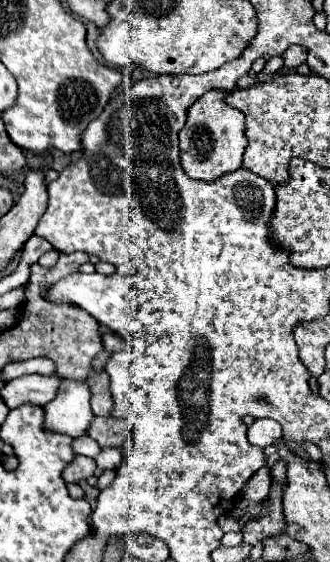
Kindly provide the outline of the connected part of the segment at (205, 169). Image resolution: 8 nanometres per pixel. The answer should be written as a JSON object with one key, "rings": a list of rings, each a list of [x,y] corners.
{"rings":[[[208,91],[188,109],[186,125],[180,131],[180,163],[188,177],[196,181],[216,181],[242,167],[244,149],[244,115],[224,101],[224,91]]]}

